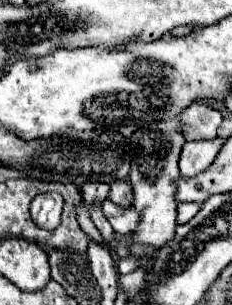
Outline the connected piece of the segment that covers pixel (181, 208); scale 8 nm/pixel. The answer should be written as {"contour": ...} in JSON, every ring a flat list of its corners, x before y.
{"contour":[[178,203,178,225,188,223,200,211,200,207,202,205,196,205,196,203]]}

